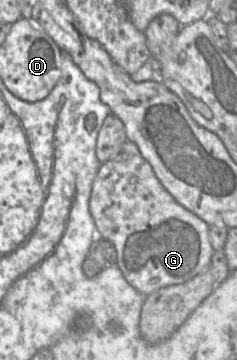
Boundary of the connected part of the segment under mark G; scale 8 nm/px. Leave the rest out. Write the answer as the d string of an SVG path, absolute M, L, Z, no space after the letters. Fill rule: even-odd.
M127 140L110 160L100 165L92 185L89 209L95 222L95 233L113 243L117 250L117 266L127 282L143 296L162 287L185 283L210 269L214 253L210 226L170 195L132 141Z

